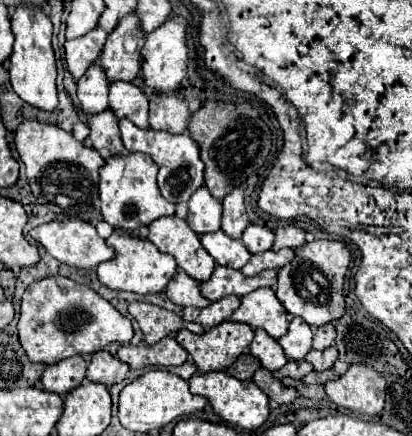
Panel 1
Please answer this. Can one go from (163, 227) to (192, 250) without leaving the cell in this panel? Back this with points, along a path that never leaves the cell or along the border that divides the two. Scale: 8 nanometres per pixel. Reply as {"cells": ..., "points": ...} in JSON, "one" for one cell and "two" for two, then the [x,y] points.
{"cells":"one","points":[[189,240]]}

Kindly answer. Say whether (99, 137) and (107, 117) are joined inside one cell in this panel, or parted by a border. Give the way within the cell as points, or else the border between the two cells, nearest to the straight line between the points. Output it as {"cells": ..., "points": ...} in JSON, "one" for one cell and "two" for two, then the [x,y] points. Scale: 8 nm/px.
{"cells":"one","points":[[98,127]]}

